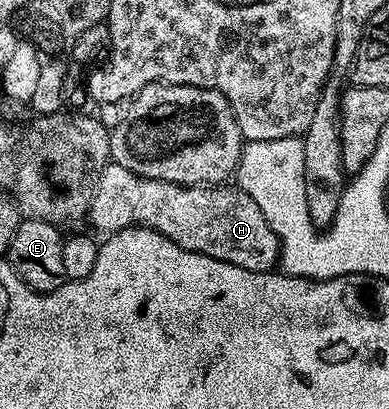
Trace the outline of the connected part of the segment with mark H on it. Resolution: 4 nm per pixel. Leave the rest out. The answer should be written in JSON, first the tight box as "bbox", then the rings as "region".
{"bbox":[89,162,279,272],"region":[[[114,162],[107,165],[95,183],[95,193],[91,195],[89,221],[96,233],[110,234],[123,228],[151,228],[154,232],[168,236],[177,246],[190,252],[200,252],[209,258],[229,262],[254,272],[269,272],[279,264],[279,238],[267,224],[261,206],[249,198],[238,186],[204,186],[201,184],[174,184],[164,180],[150,180],[144,176],[125,170],[125,166]]]}

